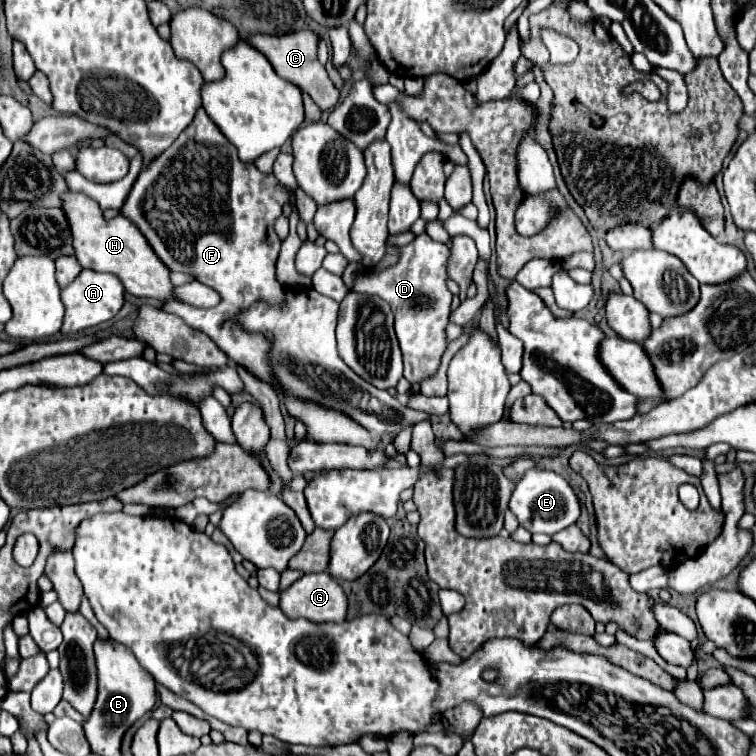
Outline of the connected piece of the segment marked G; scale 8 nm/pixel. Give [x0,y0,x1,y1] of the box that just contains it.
[280,571,346,623]

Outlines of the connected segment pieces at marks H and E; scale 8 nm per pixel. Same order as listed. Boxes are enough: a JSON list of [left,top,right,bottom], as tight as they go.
[[62,191,172,301],[510,469,580,535]]

